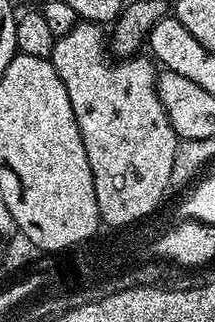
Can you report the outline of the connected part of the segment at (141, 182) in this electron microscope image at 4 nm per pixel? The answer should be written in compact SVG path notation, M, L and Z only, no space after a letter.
M80 20L72 32L54 40L49 59L60 80L64 80L64 88L68 88L68 100L72 100L80 140L84 140L84 152L88 152L88 168L92 168L98 217L107 227L115 228L126 226L132 218L146 213L159 195L167 197L180 139L160 104L155 63L146 56L112 60L107 42L107 35L99 23Z

